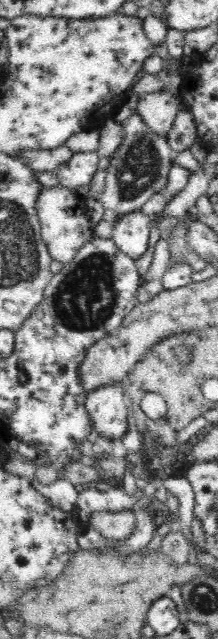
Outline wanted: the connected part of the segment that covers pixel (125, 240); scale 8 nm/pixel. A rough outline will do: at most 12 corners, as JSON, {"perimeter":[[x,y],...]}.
{"perimeter":[[142,210],[119,216],[112,241],[134,261],[149,248],[152,216]]}

